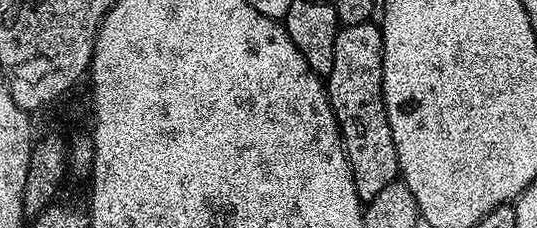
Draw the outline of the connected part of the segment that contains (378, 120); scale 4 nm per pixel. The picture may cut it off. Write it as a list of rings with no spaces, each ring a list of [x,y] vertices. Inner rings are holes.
[[[368,20],[339,28],[336,59],[332,59],[332,71],[324,84],[342,132],[342,145],[352,167],[356,195],[364,203],[376,199],[388,183],[399,180],[400,174],[396,143],[392,143],[392,127],[388,127],[382,94],[382,31],[375,22]]]

